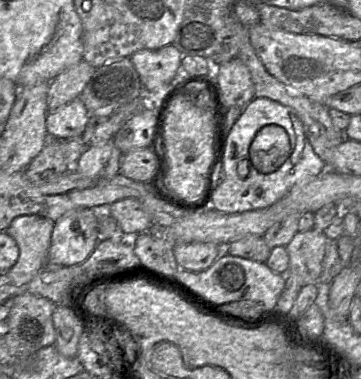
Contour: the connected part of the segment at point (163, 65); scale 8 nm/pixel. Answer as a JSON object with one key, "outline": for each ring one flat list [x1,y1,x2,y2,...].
{"outline":[[173,45,141,49,131,57,145,92,162,93,179,75,182,53]]}

